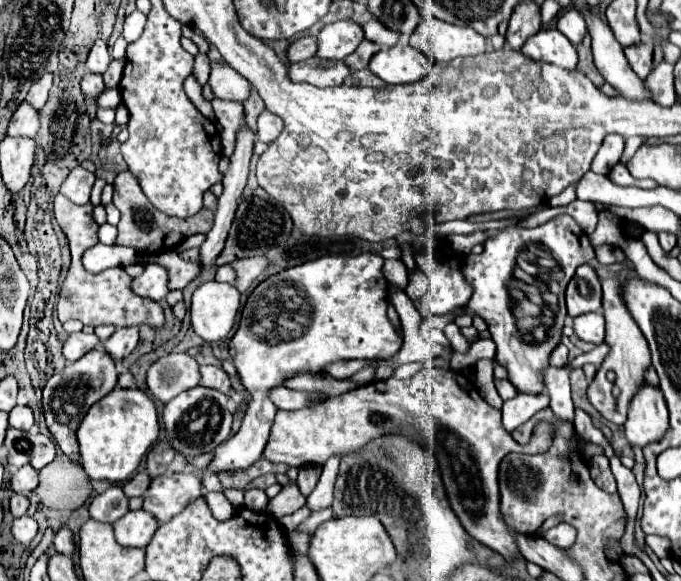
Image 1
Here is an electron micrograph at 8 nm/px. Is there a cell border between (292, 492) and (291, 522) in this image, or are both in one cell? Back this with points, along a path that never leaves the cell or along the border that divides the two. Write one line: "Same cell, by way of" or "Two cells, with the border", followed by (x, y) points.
Two cells, with the border (278, 519), (293, 514), (297, 510), (301, 509), (303, 506), (306, 505)

